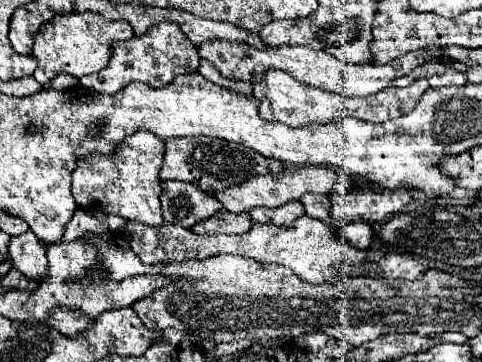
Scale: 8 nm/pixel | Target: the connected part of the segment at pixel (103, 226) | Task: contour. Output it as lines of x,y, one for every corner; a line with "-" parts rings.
77,208
75,216
67,224
67,230
63,234
63,242
71,242
73,238
79,238
79,234
91,232
91,234
105,234
105,232
119,232
129,220
121,216
113,216
99,210
83,210

